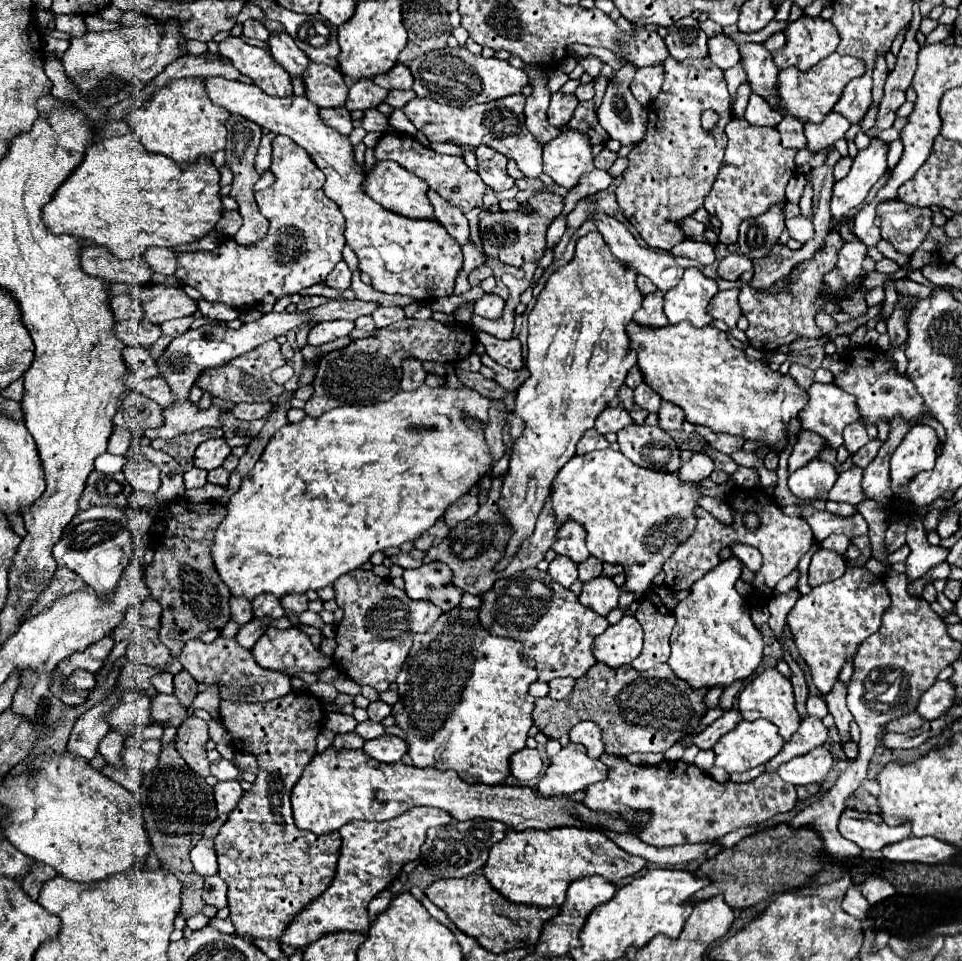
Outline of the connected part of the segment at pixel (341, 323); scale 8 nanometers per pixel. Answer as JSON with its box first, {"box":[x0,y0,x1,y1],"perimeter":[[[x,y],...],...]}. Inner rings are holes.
{"box":[308,320,354,346],"perimeter":[[[332,320],[332,322],[314,324],[314,328],[308,334],[308,344],[320,346],[320,344],[336,340],[340,336],[348,336],[348,332],[352,328],[354,328],[354,322],[346,322],[346,320]]]}

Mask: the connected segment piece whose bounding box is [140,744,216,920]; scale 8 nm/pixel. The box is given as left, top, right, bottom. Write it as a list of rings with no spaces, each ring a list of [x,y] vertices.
[[[168,744],[168,746],[162,746],[158,768],[152,770],[150,774],[146,774],[142,780],[140,804],[144,808],[144,820],[146,820],[146,830],[148,830],[150,842],[152,842],[152,848],[162,864],[162,870],[172,872],[182,882],[180,916],[184,920],[188,920],[188,918],[200,914],[202,908],[206,906],[202,900],[204,878],[196,876],[188,854],[200,842],[206,824],[210,824],[216,818],[212,786],[208,786],[204,778],[200,778],[200,776],[196,776],[196,772],[192,772],[192,768],[176,752],[174,744]]]

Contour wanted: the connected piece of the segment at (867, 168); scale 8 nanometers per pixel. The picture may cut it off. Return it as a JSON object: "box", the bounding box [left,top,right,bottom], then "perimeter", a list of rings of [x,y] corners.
{"box":[830,140,886,218],"perimeter":[[[872,140],[866,150],[860,150],[846,178],[838,180],[832,190],[830,210],[832,218],[846,216],[852,208],[860,206],[868,190],[886,172],[886,142]]]}

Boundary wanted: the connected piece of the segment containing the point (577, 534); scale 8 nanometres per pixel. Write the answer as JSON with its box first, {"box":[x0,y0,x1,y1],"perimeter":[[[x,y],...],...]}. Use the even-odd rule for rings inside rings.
{"box":[552,524,590,564],"perimeter":[[[564,524],[556,534],[556,542],[552,544],[552,550],[556,554],[564,554],[580,564],[590,556],[584,536],[586,536],[584,528],[580,528],[578,524]]]}

